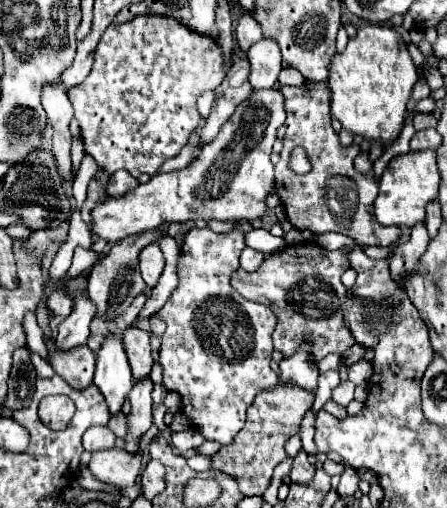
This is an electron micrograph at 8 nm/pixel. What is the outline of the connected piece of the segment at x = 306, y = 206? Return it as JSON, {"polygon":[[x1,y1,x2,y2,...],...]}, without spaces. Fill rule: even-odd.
{"polygon":[[304,81,300,87,280,85,280,93,284,95,286,107,286,135,284,149,280,153,280,163,276,165,276,193,280,195,282,207,286,211,288,221,294,229,310,229,312,233,342,233,352,237,358,245,382,245,388,247,400,237,400,227,382,225,374,215,374,199,378,191,378,181,374,173,362,175,354,169,352,161,358,155,360,147,350,145,342,147,338,135,332,129,330,119,330,87,328,83],[302,147,308,155,312,169,304,175,294,173,290,169,290,153,292,149]]}

